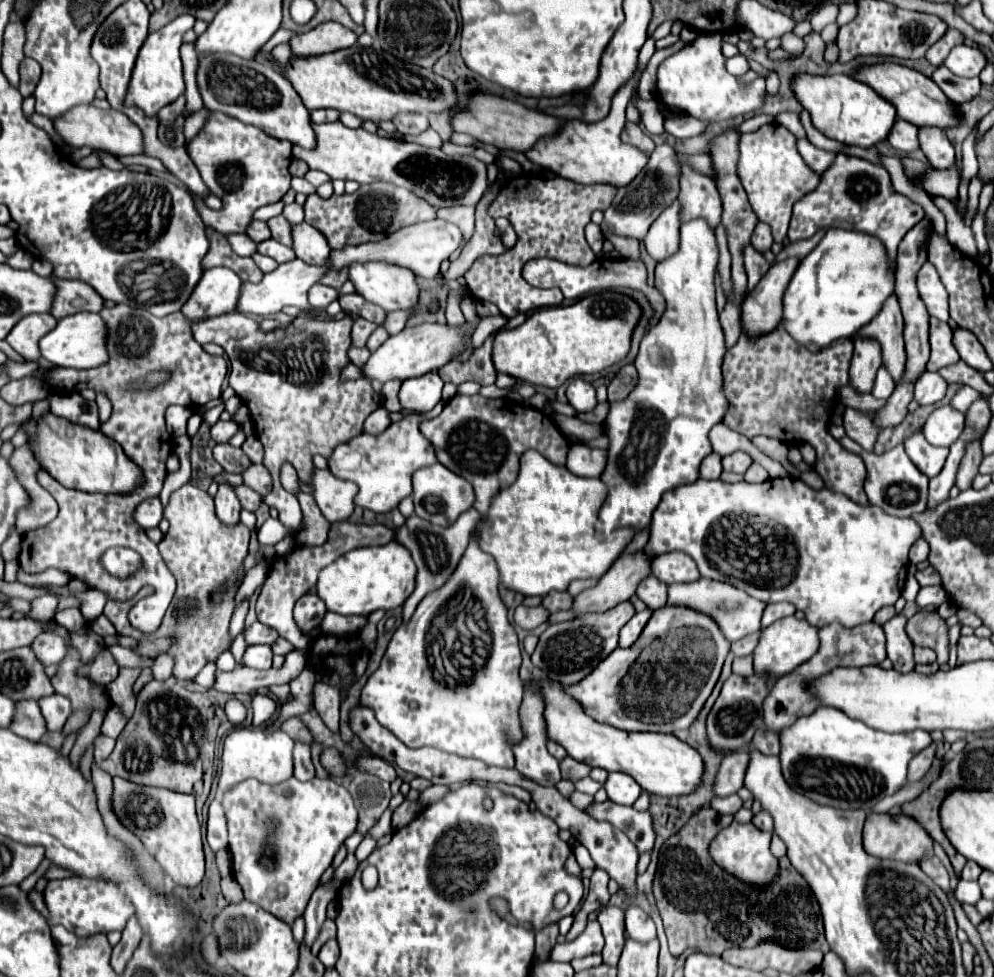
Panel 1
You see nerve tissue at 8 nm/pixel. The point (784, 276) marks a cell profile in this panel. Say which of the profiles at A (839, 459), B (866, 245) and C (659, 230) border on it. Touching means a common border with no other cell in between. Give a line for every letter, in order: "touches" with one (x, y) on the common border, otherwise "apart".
A: touches (760, 334)
B: touches (785, 291)
C: apart

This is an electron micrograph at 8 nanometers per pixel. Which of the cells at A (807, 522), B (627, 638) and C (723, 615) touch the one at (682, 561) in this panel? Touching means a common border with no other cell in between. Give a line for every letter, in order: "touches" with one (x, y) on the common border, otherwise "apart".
A: touches (687, 554)
B: apart
C: touches (685, 582)

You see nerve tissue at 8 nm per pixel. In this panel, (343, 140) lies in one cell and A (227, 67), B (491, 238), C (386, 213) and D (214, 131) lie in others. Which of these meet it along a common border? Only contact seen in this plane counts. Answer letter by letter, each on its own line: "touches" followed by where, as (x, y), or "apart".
A: touches (315, 139)
B: touches (480, 199)
C: touches (405, 188)
D: touches (290, 151)

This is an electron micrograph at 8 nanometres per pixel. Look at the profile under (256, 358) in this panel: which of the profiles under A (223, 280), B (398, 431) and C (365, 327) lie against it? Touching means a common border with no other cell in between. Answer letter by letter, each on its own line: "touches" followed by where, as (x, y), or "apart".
A: touches (213, 317)
B: touches (342, 443)
C: touches (351, 332)

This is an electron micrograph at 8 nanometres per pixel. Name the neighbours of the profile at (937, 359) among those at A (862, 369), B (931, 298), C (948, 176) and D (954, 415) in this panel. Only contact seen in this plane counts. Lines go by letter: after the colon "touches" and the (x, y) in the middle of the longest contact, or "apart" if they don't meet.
A: apart
B: touches (938, 318)
C: apart
D: apart

